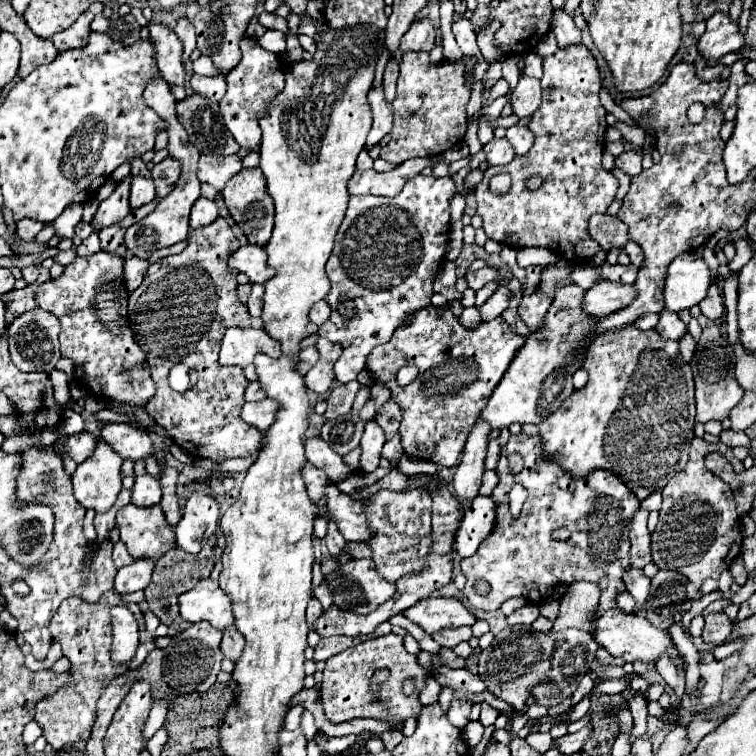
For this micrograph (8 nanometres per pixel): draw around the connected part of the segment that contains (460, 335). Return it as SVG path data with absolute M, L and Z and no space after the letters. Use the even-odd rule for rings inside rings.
M429 305L409 315L409 319L401 327L397 327L393 337L385 345L377 345L369 353L367 371L371 371L375 383L385 383L391 389L393 393L391 399L401 407L403 419L401 419L399 435L401 435L401 445L405 455L413 459L433 461L443 467L453 467L457 455L465 447L465 439L473 429L475 419L479 417L489 395L493 393L495 385L501 381L503 373L511 365L517 351L525 345L527 337L517 335L501 315L495 317L493 321L481 321L475 329L467 329L459 323L459 317L455 317L449 307L443 307L441 315L437 315L437 311L439 309L435 305ZM403 365L415 365L419 369L419 377L405 387L397 385L395 381L395 375Z

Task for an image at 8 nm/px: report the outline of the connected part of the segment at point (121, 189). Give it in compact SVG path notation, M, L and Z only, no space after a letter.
M133 175L121 179L115 187L115 191L99 203L99 209L93 217L93 229L103 229L103 227L109 227L117 221L121 221L131 209L129 209L129 185L131 185L131 179Z

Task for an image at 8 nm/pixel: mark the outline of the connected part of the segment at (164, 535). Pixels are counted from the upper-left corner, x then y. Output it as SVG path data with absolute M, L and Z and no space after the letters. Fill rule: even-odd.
M129 503L121 507L117 511L117 527L133 559L159 559L177 545L175 531L159 505L137 507Z

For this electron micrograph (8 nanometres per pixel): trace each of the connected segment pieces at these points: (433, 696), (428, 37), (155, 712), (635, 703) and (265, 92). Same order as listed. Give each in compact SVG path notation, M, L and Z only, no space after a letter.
M431 677L429 687L425 687L425 689L421 691L421 695L419 695L421 703L423 703L423 705L433 705L433 703L437 703L437 697L439 697L441 689L443 689L443 687L441 687L441 685Z
M417 19L405 37L401 39L401 53L407 51L431 51L435 47L435 29L429 23L429 19Z
M166 698L153 702L149 717L143 728L143 737L146 742L163 726L170 701L169 698Z
M634 694L627 699L628 707L632 713L634 728L630 739L632 744L647 731L648 701L639 694Z
M251 37L241 39L241 53L243 53L241 63L227 75L227 93L219 101L219 113L225 121L225 127L231 131L241 149L251 151L261 141L261 127L259 127L261 115L267 113L271 101L285 87L285 63L281 61L279 55L265 51Z

